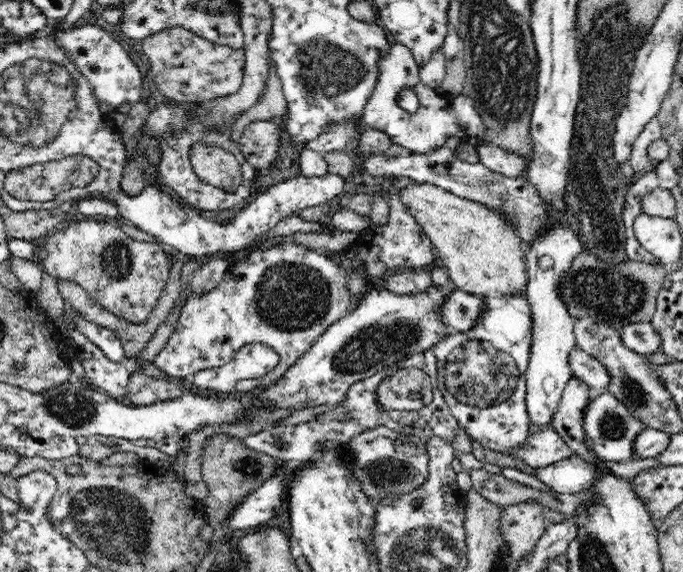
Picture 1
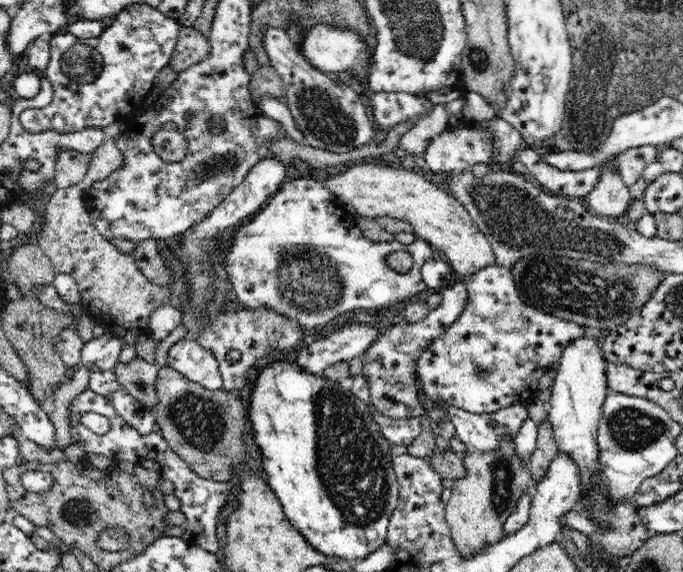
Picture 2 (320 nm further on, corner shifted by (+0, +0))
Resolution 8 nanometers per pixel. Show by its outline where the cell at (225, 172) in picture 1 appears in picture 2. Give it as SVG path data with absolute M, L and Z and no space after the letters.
M181 25L175 50L168 68L180 74L196 64L210 58L212 44L194 26Z

